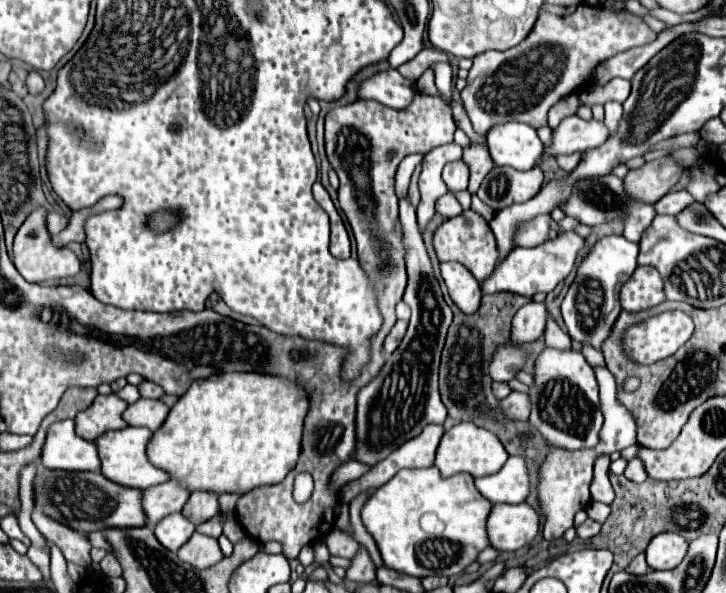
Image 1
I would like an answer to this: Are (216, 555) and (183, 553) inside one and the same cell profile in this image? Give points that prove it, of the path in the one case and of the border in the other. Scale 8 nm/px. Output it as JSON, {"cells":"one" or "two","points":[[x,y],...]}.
{"cells":"one","points":[[200,544]]}

